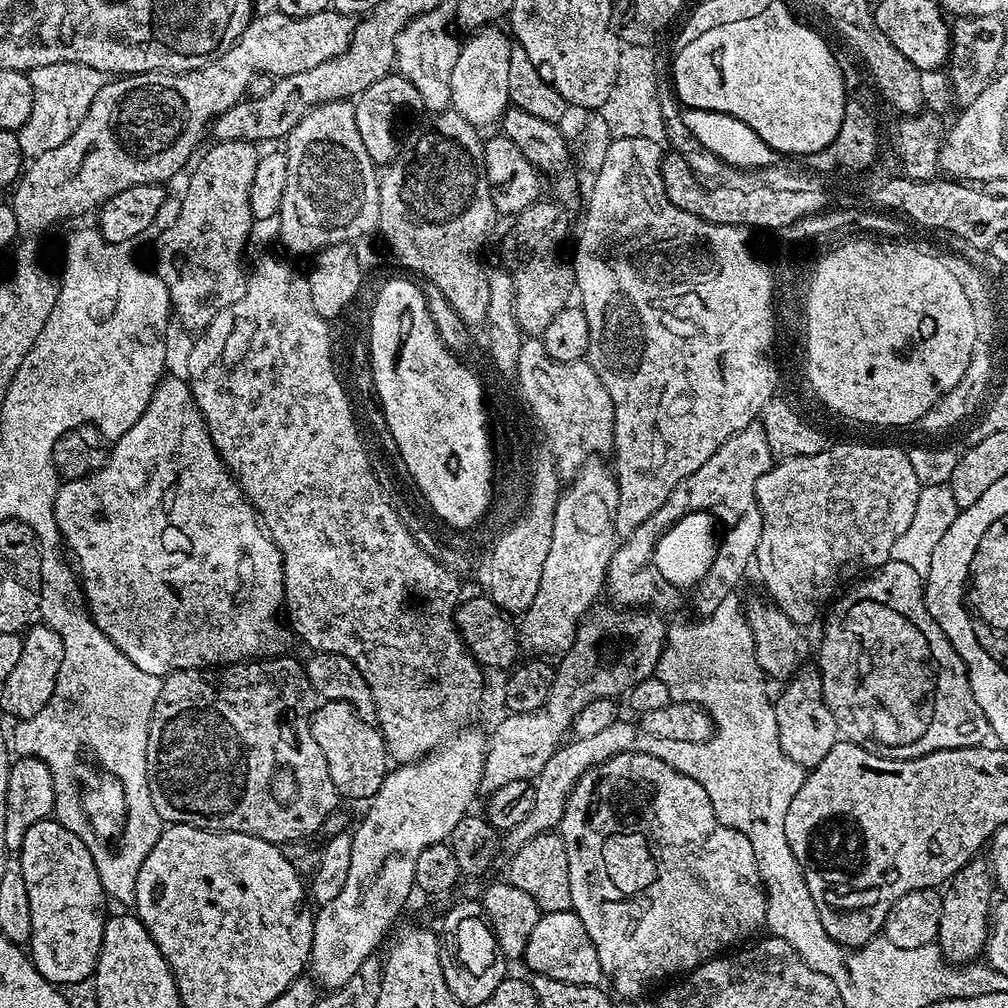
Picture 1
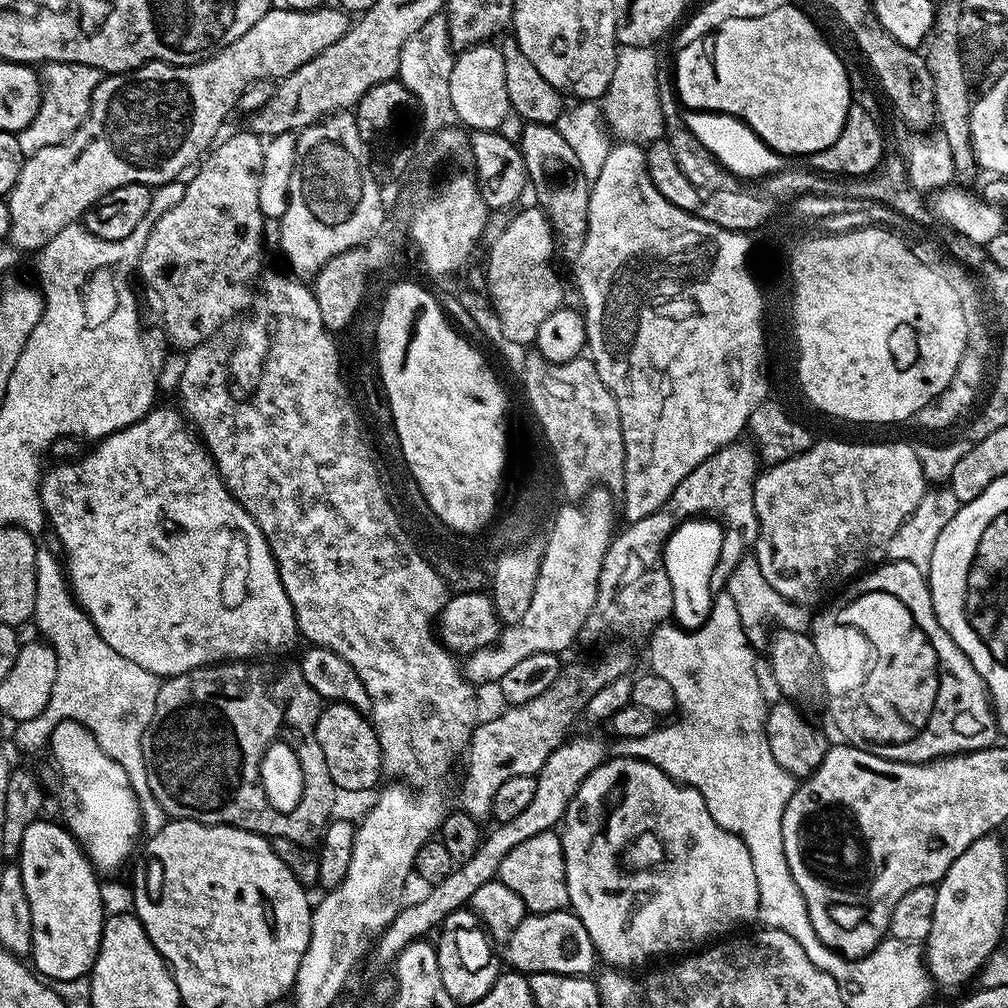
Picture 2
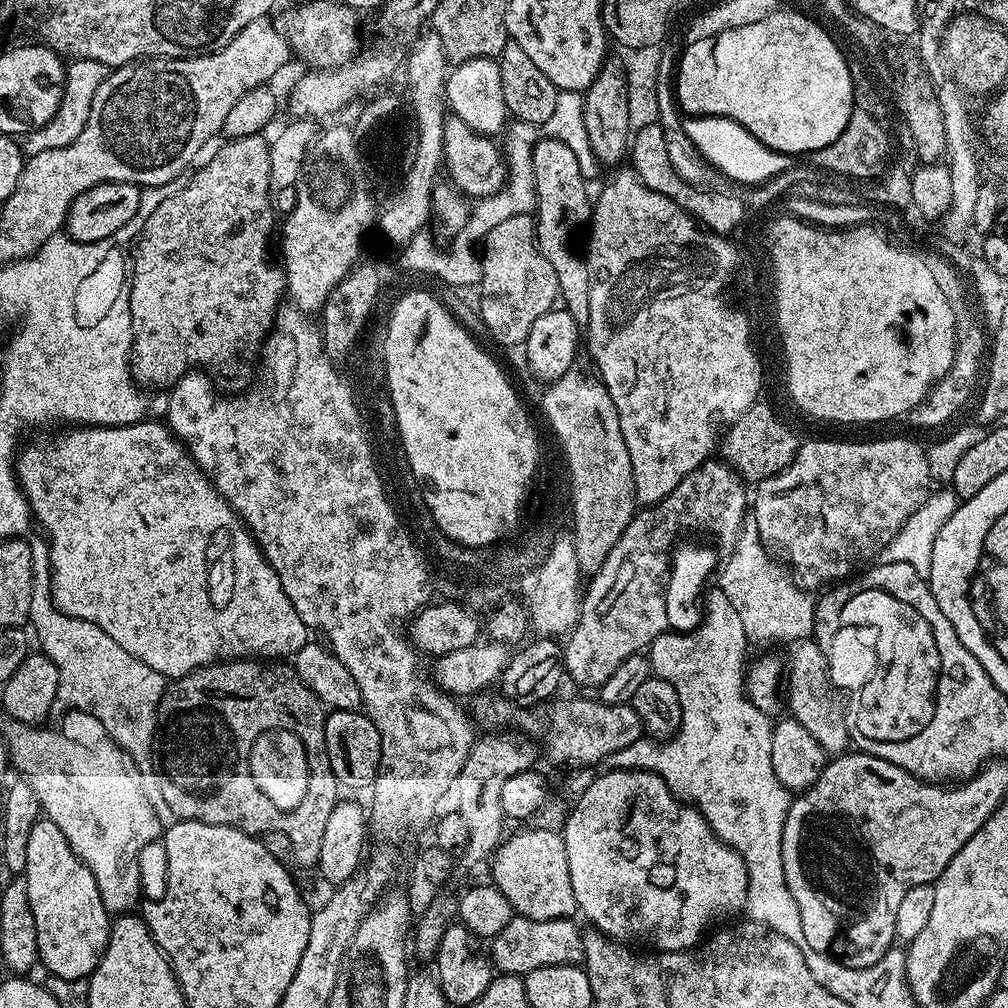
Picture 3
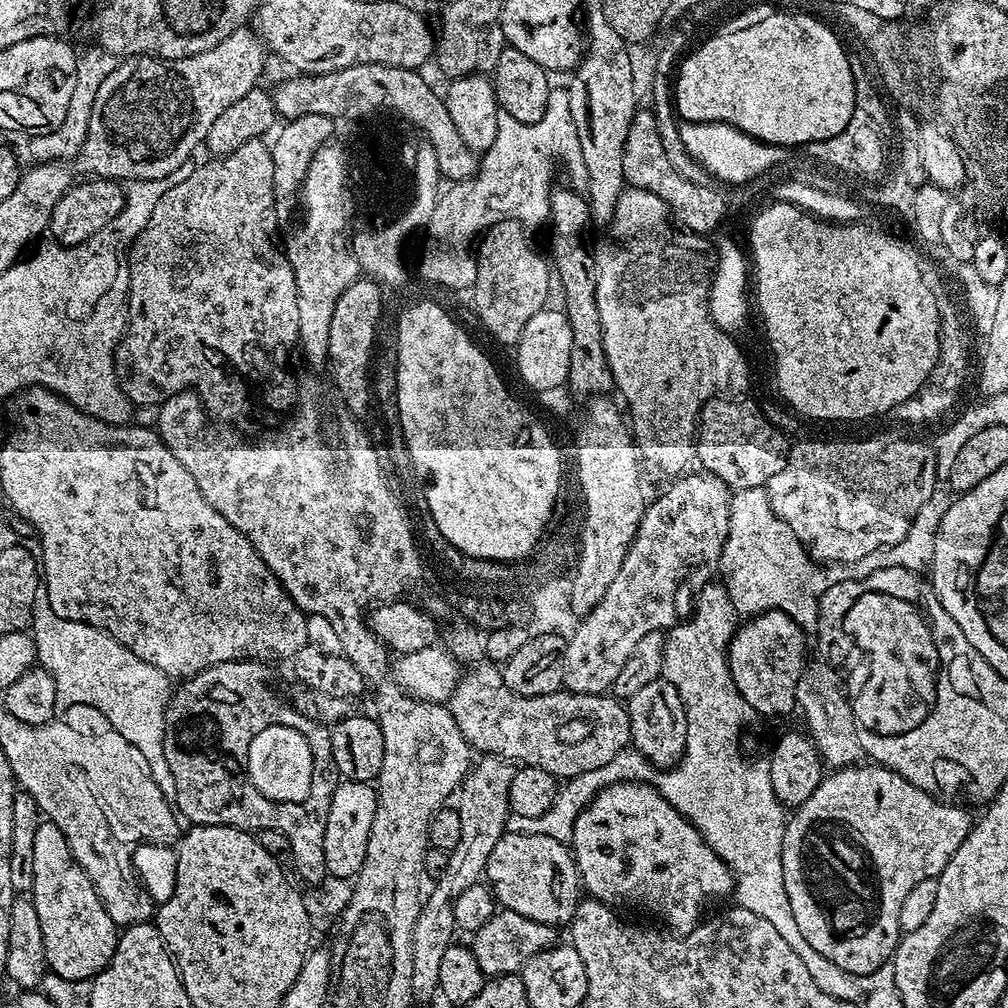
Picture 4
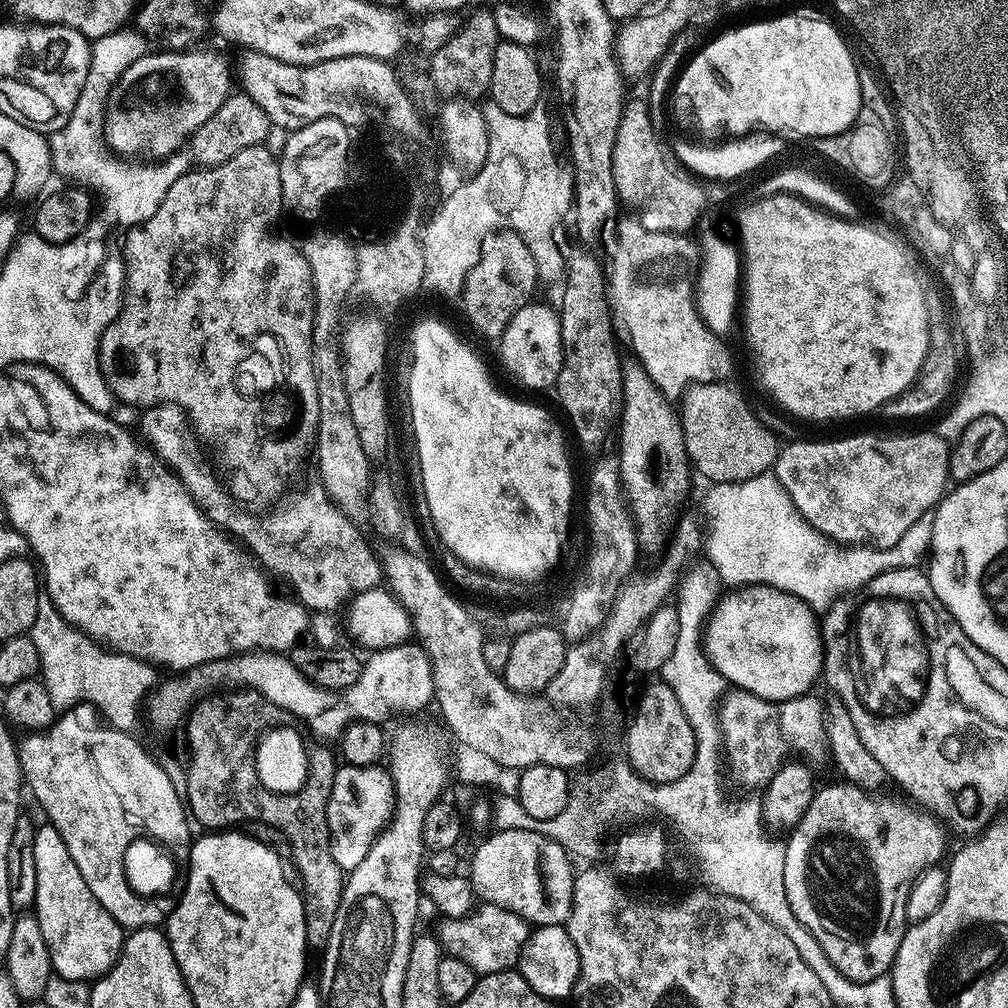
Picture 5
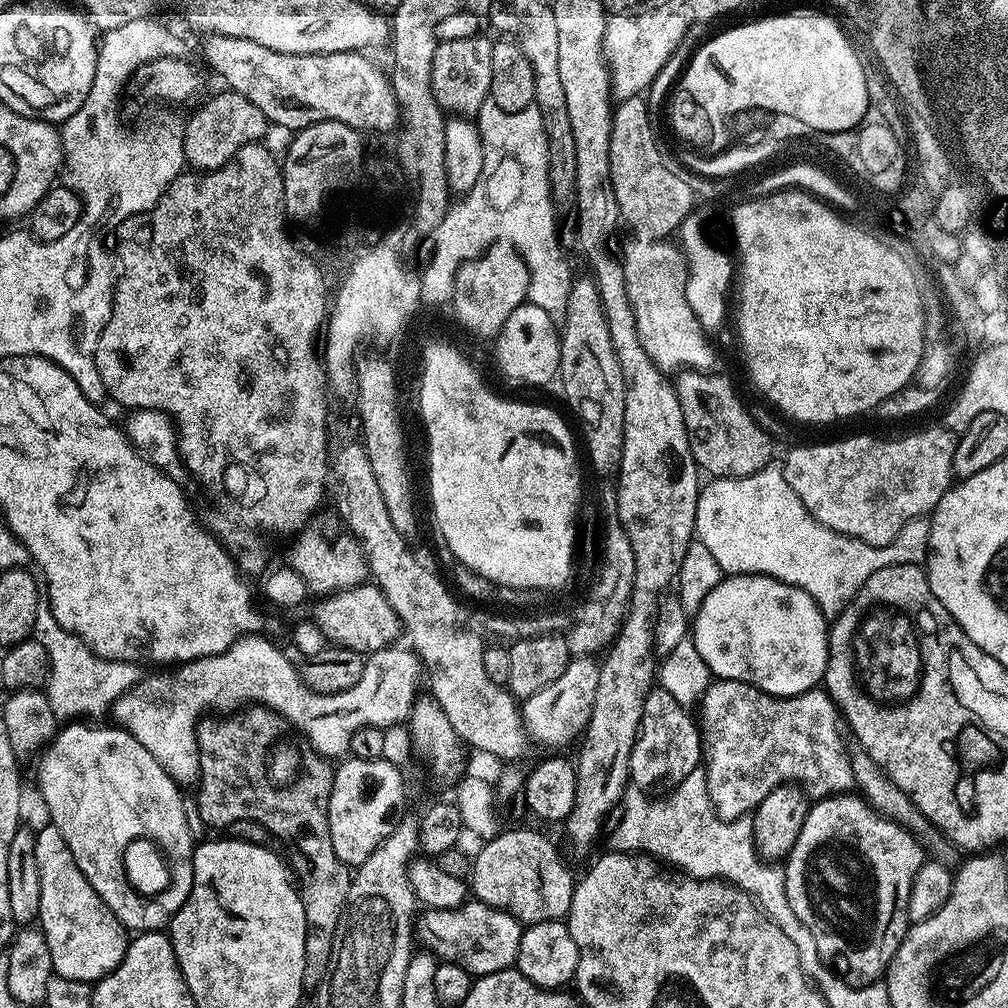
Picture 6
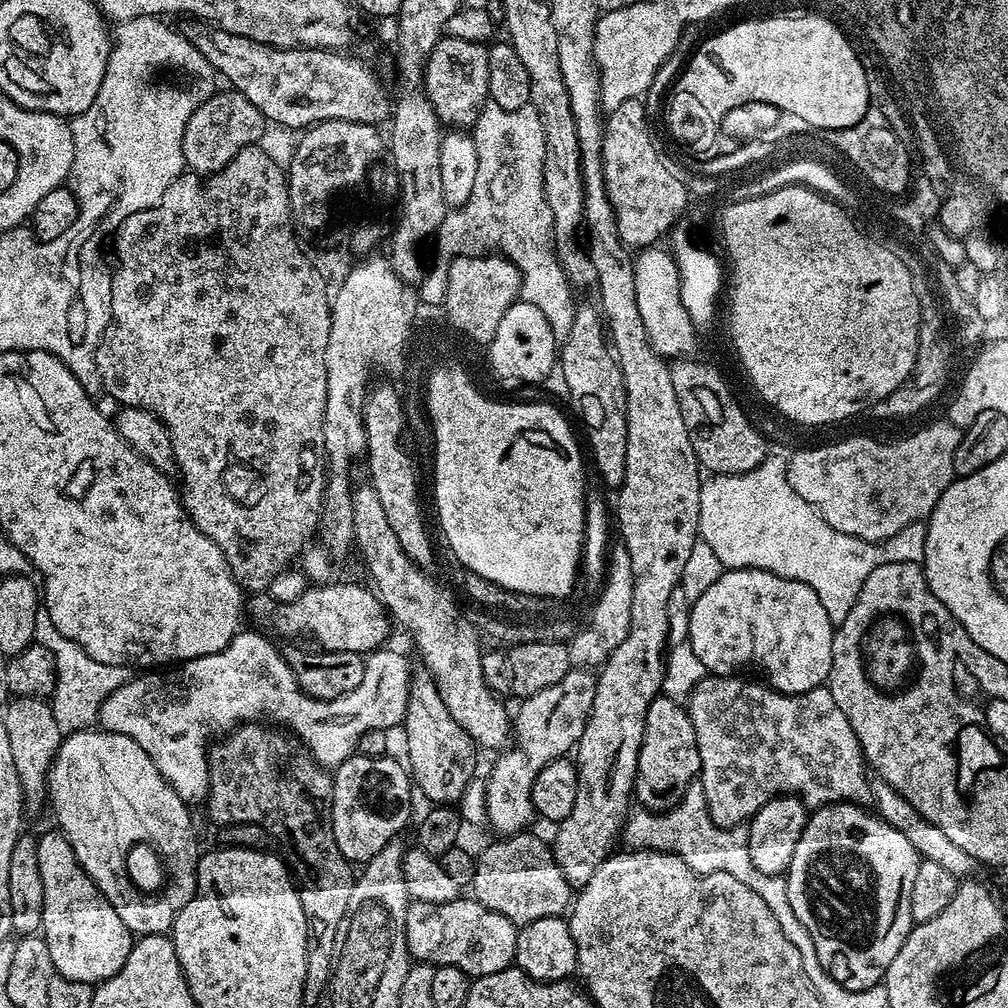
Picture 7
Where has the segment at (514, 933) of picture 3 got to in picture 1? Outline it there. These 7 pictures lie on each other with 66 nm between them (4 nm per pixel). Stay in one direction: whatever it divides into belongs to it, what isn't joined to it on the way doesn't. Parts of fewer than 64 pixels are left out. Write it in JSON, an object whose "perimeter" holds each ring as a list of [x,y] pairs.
{"perimeter":[[[544,912],[536,925],[530,930],[522,964],[529,968],[529,973],[546,978],[554,978],[567,984],[599,985],[602,980],[598,950],[594,950],[594,942],[590,942],[590,934],[586,934],[586,926],[576,917],[576,913]]]}

